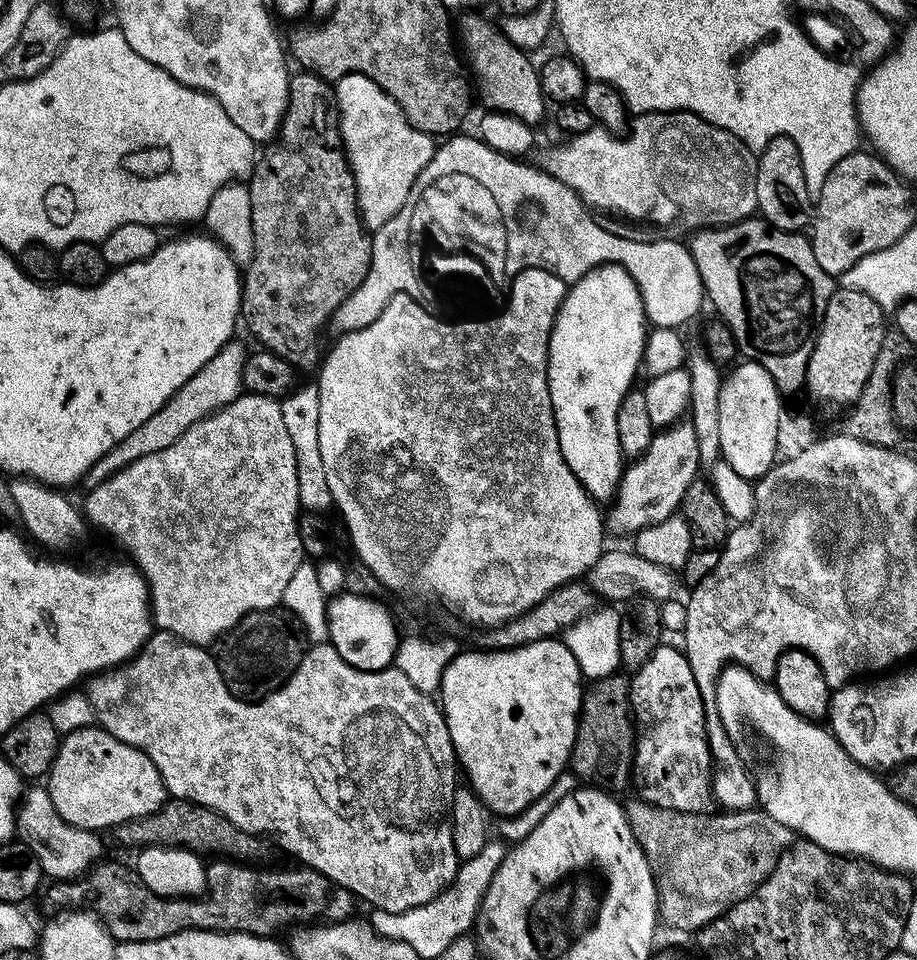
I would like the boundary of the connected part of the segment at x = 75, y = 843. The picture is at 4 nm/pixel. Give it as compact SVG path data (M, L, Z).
M44 786L32 788L29 792L27 789L23 793L16 813L16 832L19 839L26 842L38 858L45 877L56 882L77 879L105 855L104 844L96 837L99 835L95 831L76 828L56 813L54 802L50 802L50 794Z

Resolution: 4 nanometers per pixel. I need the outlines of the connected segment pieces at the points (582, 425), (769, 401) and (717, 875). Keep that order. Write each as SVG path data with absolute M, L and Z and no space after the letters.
M604 264L601 268L595 268L587 272L582 279L575 281L569 287L568 293L564 296L564 301L560 307L560 312L556 315L556 321L550 334L548 343L548 385L550 386L550 402L554 406L554 418L556 419L556 429L558 430L558 442L562 450L562 458L566 458L566 466L578 478L578 482L586 489L589 496L597 502L611 501L615 497L616 489L620 486L620 477L626 467L626 457L620 451L618 442L618 406L627 392L633 391L632 379L641 371L644 359L644 344L650 333L649 325L646 323L644 314L644 303L640 297L638 286L634 278L620 264Z
M741 361L729 375L723 377L718 398L718 438L721 457L742 477L760 479L775 463L778 414L782 411L782 397L769 372L760 364Z
M633 798L623 801L624 813L632 833L642 846L652 867L656 883L658 912L676 928L689 934L705 928L714 918L723 916L733 904L742 902L774 870L778 858L794 842L794 833L782 822L774 822L763 810L728 810L724 816L673 812L671 808L658 808L645 800Z

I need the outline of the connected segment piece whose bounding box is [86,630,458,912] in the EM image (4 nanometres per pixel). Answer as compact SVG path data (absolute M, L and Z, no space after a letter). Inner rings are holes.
M156 630L127 664L97 674L87 684L86 695L95 723L114 734L114 738L142 750L142 754L146 754L146 758L150 758L150 762L158 766L158 774L162 774L162 782L169 797L206 806L230 818L234 826L253 832L255 836L276 836L277 846L285 848L290 855L297 856L301 865L330 877L333 884L339 884L341 888L351 892L353 897L360 899L361 896L366 903L373 904L373 909L381 912L414 910L433 900L456 877L458 857L452 841L452 799L458 787L458 761L456 751L452 749L450 730L444 721L441 705L429 693L418 690L418 686L410 682L410 678L406 678L406 674L399 672L395 666L377 672L358 670L350 666L350 662L346 662L346 658L342 658L342 654L338 654L338 650L334 650L330 642L312 644L305 651L296 672L278 691L249 702L234 695L226 682L222 682L216 657L207 647L190 644L169 632Z

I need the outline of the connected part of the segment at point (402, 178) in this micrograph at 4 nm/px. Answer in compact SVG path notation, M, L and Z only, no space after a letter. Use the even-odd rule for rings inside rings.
M357 72L335 81L336 108L340 112L340 136L356 183L356 206L364 227L386 226L402 210L410 190L437 150L433 137L418 130L402 114L398 102L370 78Z

